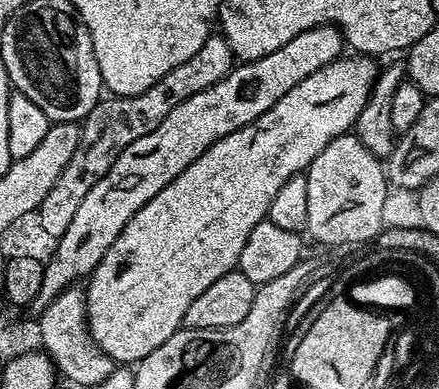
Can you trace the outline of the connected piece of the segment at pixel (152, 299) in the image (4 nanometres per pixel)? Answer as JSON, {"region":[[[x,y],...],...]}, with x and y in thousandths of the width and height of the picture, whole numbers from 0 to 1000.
{"region":[[[804,136],[797,144],[797,152],[779,147],[754,157],[749,167],[736,167],[736,177],[708,188],[708,198],[681,208],[672,229],[658,231],[647,249],[636,249],[636,260],[626,260],[626,270],[617,270],[617,280],[608,280],[608,290],[592,296],[579,316],[554,321],[554,332],[535,332],[535,342],[490,362],[490,373],[481,373],[481,383],[462,393],[462,404],[435,414],[435,424],[426,424],[426,434],[417,434],[417,445],[408,445],[408,455],[399,455],[399,465],[390,465],[390,476],[380,476],[371,496],[353,496],[353,506],[344,506],[344,517],[335,517],[335,527],[326,527],[326,537],[317,537],[317,548],[308,548],[308,558],[289,568],[280,599],[262,609],[262,630],[253,630],[253,640],[235,650],[235,671],[226,671],[210,707],[200,710],[203,738],[191,740],[205,866],[221,882],[223,897],[248,913],[267,938],[319,933],[326,918],[335,918],[335,907],[362,897],[362,887],[371,887],[380,866],[415,848],[426,794],[435,794],[435,774],[444,774],[444,763],[453,763],[453,753],[462,753],[478,733],[490,733],[499,712],[508,712],[540,686],[544,661],[554,650],[554,630],[563,630],[563,609],[572,609],[572,589],[581,589],[581,578],[606,571],[617,517],[626,517],[626,496],[636,496],[636,486],[645,486],[645,476],[654,476],[663,455],[702,440],[708,414],[718,414],[718,404],[727,404],[727,393],[736,393],[736,383],[745,383],[745,373],[754,373],[763,352],[802,339],[811,329],[818,290],[827,270],[836,270],[836,249],[845,239],[852,208],[859,206],[863,172],[861,165],[850,165],[856,159],[847,149],[820,136]]]}

